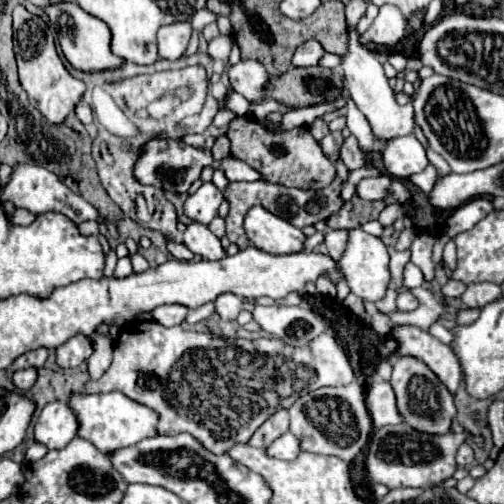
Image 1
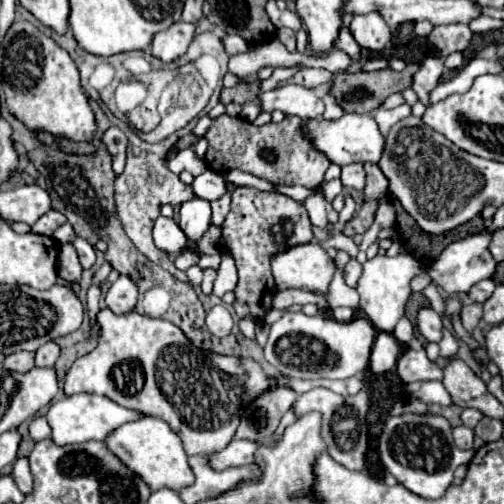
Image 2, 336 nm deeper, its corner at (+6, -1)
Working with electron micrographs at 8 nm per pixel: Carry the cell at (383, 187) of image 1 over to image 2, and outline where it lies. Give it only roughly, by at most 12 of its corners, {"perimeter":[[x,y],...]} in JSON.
{"perimeter":[[210,168],[196,176],[192,190],[198,198],[218,200],[224,178]]}

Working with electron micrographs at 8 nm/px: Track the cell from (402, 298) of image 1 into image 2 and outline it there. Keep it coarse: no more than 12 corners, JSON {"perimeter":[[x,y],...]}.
{"perimeter":[[432,308],[418,310],[418,330],[440,342],[442,318]]}

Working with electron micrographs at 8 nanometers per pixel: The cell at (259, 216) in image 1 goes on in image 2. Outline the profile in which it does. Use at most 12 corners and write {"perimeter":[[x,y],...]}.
{"perimeter":[[318,242],[272,256],[276,290],[326,294],[334,262]]}

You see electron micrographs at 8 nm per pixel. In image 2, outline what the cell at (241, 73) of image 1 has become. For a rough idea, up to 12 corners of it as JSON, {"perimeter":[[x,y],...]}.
{"perimeter":[[284,84],[258,96],[262,112],[320,118],[324,102],[304,86]]}

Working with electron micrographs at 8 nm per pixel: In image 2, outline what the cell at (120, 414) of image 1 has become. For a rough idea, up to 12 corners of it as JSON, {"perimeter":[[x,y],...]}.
{"perimeter":[[144,414],[104,442],[152,490],[194,480],[180,436]]}

